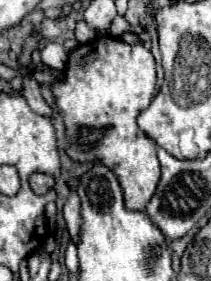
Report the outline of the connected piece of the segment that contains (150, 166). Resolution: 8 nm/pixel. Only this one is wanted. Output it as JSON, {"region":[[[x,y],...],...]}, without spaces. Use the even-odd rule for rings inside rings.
{"region":[[[108,35],[98,37],[98,45],[88,43],[88,45],[80,45],[78,49],[74,49],[70,53],[70,61],[64,71],[64,81],[62,83],[54,81],[54,89],[52,89],[58,109],[64,113],[66,133],[70,139],[68,155],[76,161],[100,159],[104,165],[112,167],[112,171],[118,177],[120,187],[124,191],[124,205],[128,211],[142,211],[146,207],[148,199],[154,195],[156,183],[160,181],[160,163],[156,157],[156,143],[148,135],[144,135],[136,125],[138,113],[150,105],[154,91],[156,91],[156,61],[154,61],[152,53],[144,45],[128,45],[128,43],[108,37]],[[82,127],[88,127],[88,129],[104,127],[106,129],[106,133],[100,137],[96,147],[90,151],[82,151],[82,147],[80,147],[80,129]]]}

